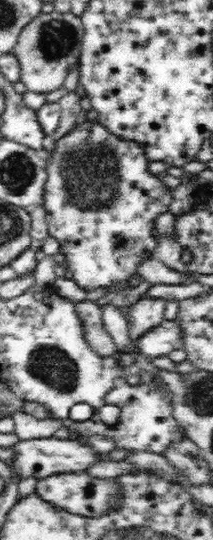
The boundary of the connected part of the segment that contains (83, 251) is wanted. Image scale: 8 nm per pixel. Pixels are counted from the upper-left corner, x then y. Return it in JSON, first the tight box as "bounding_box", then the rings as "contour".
{"bounding_box":[44,119,172,290],"contour":[[[81,119],[75,129],[61,137],[53,152],[47,151],[48,181],[44,194],[44,209],[49,235],[60,243],[68,273],[84,290],[97,288],[125,289],[138,281],[137,266],[142,251],[152,252],[156,247],[156,215],[168,211],[172,194],[159,176],[148,172],[144,150],[130,140],[108,132],[99,122]]]}

